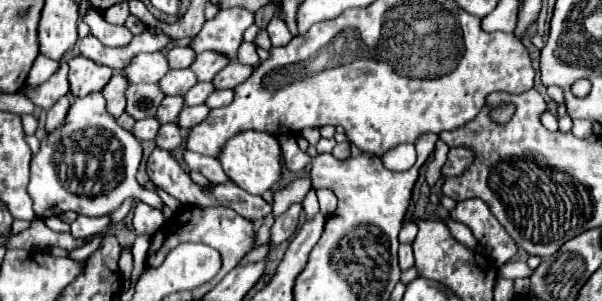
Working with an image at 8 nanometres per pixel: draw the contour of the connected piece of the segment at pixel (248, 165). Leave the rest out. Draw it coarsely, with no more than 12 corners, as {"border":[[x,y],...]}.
{"border":[[241,131],[217,155],[251,195],[281,177],[275,135]]}

